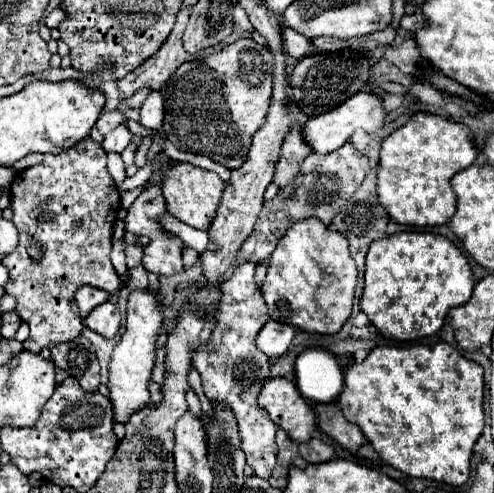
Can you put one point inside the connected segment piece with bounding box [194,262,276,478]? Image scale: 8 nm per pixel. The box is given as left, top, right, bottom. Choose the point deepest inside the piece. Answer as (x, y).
(233, 371)

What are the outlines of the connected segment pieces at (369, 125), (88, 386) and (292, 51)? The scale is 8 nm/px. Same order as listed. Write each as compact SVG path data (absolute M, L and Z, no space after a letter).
M358 92L356 96L348 98L344 104L340 104L340 108L334 108L332 112L326 112L324 116L314 116L310 118L304 128L302 134L306 138L306 142L314 148L314 152L326 154L326 152L334 152L336 148L340 148L342 144L346 144L350 140L350 136L362 128L366 132L376 132L384 126L388 118L388 112L382 106L382 96L374 94L374 92Z
M96 360L90 364L90 368L86 370L86 374L80 378L80 386L86 392L90 392L90 394L98 392L98 386L100 386L100 366L98 366Z
M282 26L280 32L282 32L284 48L286 48L286 52L288 52L292 58L302 58L302 56L306 56L306 54L312 54L310 40L308 40L306 36L294 32L294 30L288 28L288 26Z

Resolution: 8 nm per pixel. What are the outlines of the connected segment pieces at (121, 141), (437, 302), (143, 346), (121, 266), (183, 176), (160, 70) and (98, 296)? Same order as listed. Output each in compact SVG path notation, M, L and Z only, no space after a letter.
M120 124L120 126L116 126L110 134L104 136L102 148L104 148L106 152L122 152L122 150L130 144L130 140L132 140L130 128L128 128L126 124Z
M400 232L370 244L360 308L382 336L406 342L436 334L448 310L468 302L472 288L470 264L454 242L432 232Z
M134 290L128 298L126 332L122 334L122 340L114 348L110 360L108 390L110 390L110 400L114 404L114 420L118 422L126 422L132 412L150 404L148 380L154 368L154 342L160 334L160 324L162 324L162 312L158 296L150 290Z
M116 240L112 246L112 264L114 268L124 276L126 274L126 258L124 258L124 248L126 248L126 240Z
M170 160L168 164L160 166L162 172L162 192L166 198L166 208L172 216L176 216L178 220L190 224L192 228L198 230L206 230L208 224L212 222L222 190L226 188L226 182L220 180L220 176L216 172L210 170L202 170L198 166L192 166L190 162L174 162Z
M184 6L176 16L174 30L170 32L168 40L160 46L160 50L118 82L122 98L128 98L142 86L160 90L162 84L168 80L170 72L178 68L178 64L192 60L192 56L182 48L182 32L188 24L188 16L190 16L190 6Z
M80 286L76 290L76 302L78 302L78 308L80 308L80 316L86 318L96 306L104 304L106 300L110 300L110 294L100 290L100 288L94 288L94 286Z

